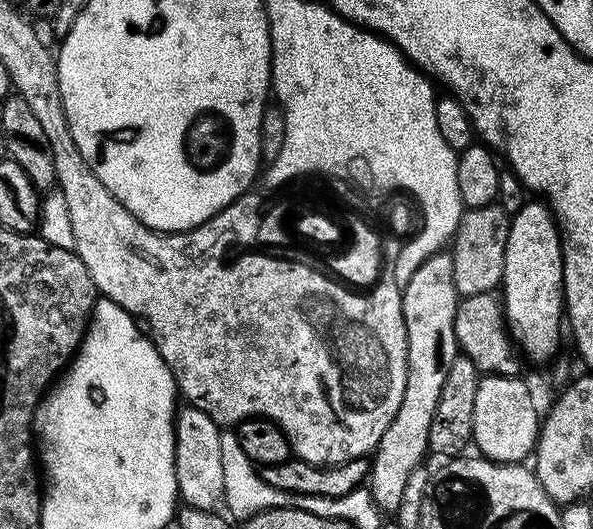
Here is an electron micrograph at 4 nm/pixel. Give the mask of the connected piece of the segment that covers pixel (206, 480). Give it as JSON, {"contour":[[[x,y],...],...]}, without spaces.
{"contour":[[[184,406],[175,420],[175,476],[179,499],[186,506],[202,511],[216,510],[223,503],[225,476],[221,470],[221,427],[204,411]]]}

